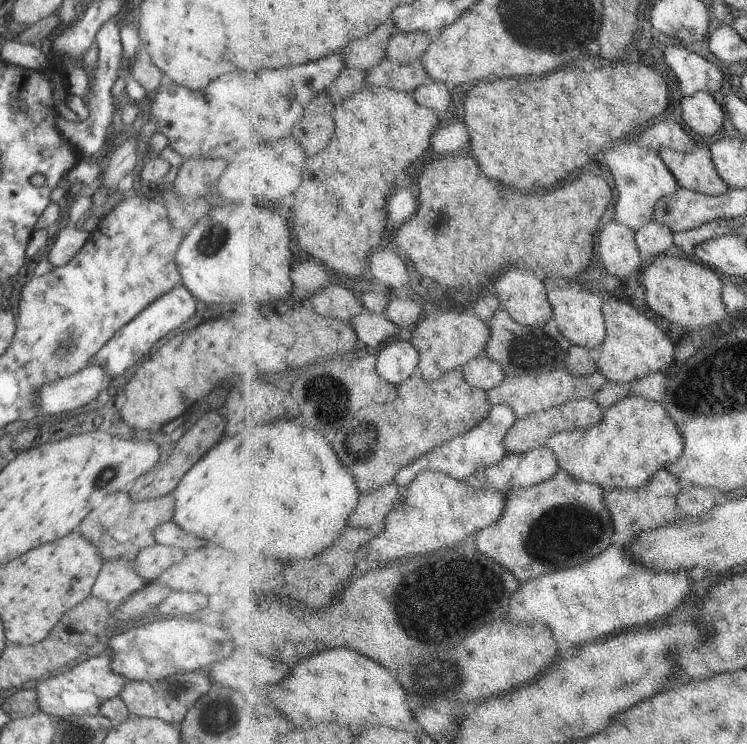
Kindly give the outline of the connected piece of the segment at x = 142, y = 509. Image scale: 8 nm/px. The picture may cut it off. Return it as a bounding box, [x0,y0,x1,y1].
[82,492,174,560]

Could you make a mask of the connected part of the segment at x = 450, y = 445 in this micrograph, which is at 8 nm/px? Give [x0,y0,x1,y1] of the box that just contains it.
[396,405,519,490]

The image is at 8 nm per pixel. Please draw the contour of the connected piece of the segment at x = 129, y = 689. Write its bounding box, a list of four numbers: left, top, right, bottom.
[119,676,199,726]

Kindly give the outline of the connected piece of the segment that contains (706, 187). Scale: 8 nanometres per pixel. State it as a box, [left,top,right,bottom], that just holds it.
[660,145,730,196]

